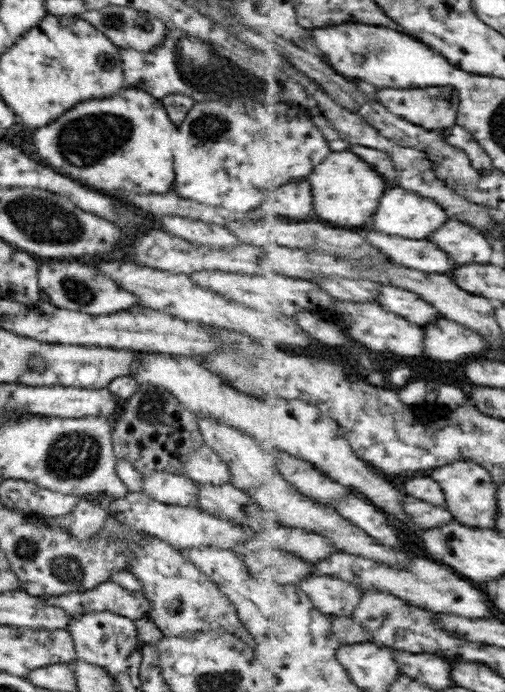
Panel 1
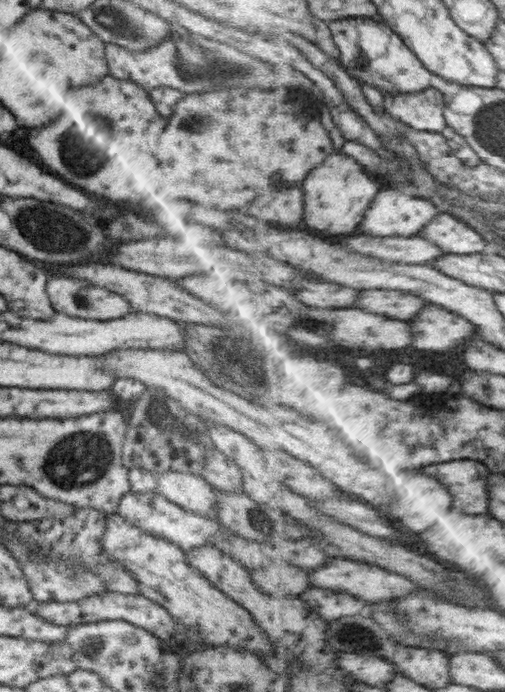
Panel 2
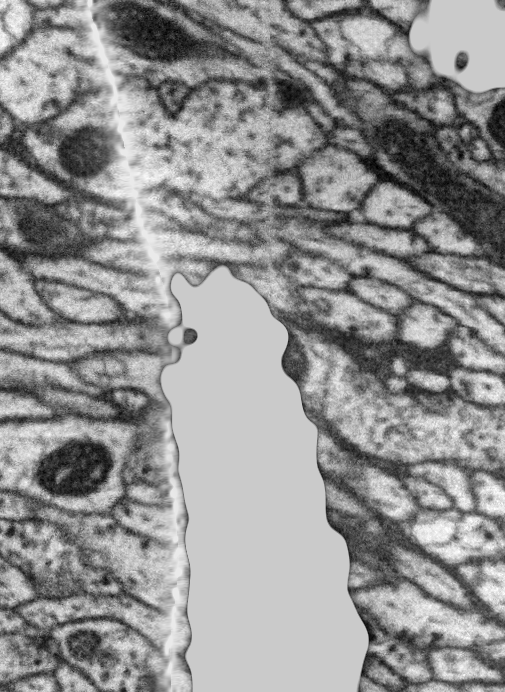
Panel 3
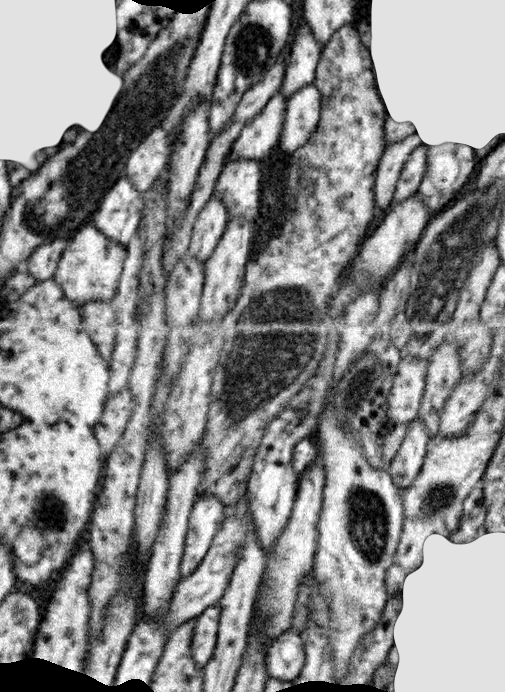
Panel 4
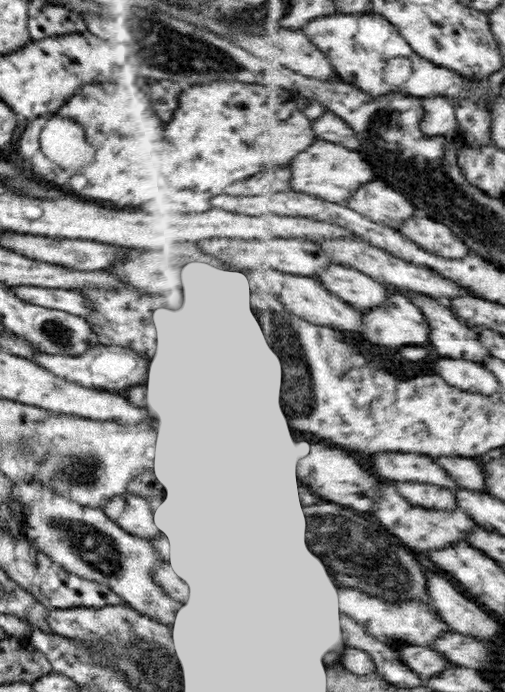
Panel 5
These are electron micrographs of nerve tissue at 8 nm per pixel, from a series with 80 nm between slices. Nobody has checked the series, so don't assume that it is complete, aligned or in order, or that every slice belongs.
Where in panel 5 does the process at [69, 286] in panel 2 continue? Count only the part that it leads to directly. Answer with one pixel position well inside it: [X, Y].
[61, 300]

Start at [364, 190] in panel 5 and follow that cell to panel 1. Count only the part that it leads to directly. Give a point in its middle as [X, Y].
[403, 214]

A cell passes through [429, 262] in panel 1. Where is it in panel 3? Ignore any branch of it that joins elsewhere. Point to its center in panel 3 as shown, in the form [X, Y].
[400, 244]

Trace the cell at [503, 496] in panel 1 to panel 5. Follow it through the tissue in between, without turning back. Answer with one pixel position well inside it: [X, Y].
[469, 474]

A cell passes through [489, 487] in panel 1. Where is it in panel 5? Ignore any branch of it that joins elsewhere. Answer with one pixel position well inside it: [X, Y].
[399, 468]

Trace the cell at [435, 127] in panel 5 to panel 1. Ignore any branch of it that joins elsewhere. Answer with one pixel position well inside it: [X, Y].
[436, 108]

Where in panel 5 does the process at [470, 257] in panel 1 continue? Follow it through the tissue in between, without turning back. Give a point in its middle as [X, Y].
[439, 239]

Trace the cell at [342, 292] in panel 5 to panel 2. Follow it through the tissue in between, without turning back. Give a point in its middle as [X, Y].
[395, 304]

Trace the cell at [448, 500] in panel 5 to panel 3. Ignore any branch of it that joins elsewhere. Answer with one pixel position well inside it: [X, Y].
[430, 496]

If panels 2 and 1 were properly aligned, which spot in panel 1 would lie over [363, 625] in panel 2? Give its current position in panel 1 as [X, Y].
[354, 620]

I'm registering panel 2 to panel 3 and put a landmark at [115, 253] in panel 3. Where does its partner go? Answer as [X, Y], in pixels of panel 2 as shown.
[117, 253]

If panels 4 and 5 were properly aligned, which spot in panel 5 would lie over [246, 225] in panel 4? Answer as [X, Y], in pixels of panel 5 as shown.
[369, 330]

